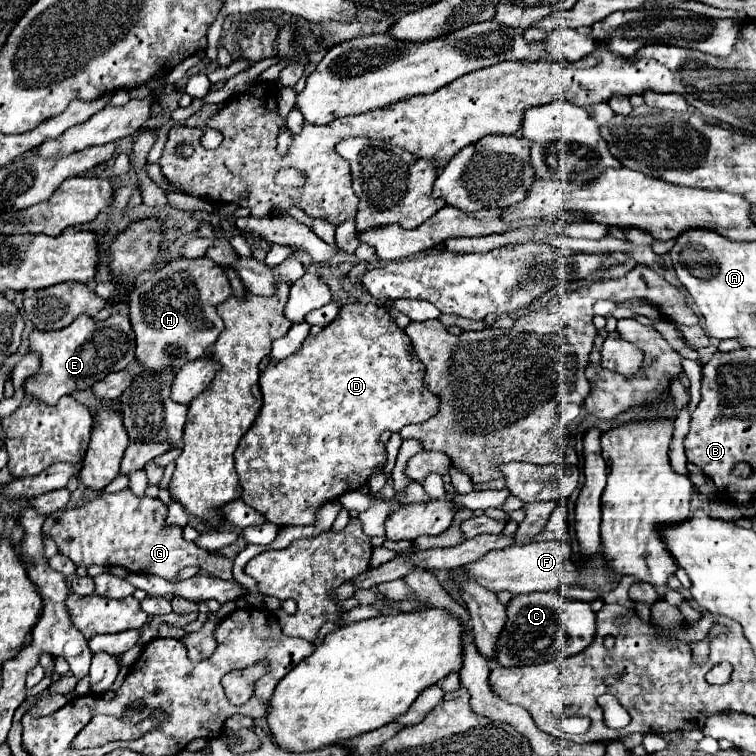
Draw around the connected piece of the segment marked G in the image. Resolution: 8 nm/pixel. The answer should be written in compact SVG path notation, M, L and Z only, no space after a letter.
M130 490L116 494L102 494L100 498L88 502L82 508L60 510L44 520L42 536L52 538L58 552L68 556L76 566L124 566L132 572L146 572L174 582L178 572L186 566L200 566L212 576L234 580L232 564L234 560L222 556L210 556L206 550L198 548L194 542L182 538L182 528L166 522L168 508L158 498L134 498Z

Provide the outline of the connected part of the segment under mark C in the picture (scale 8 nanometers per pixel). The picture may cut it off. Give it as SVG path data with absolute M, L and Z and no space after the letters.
M558 592L518 594L508 604L508 620L498 636L494 662L510 668L568 658L594 640L594 630L594 612L584 600L566 600Z

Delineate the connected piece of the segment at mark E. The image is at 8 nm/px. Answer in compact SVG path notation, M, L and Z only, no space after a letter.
M118 312L110 314L104 322L82 316L62 330L34 330L30 334L30 352L40 356L40 370L26 378L24 392L48 406L56 406L62 396L90 388L114 370L124 370L134 360L134 332L130 330L128 316Z

